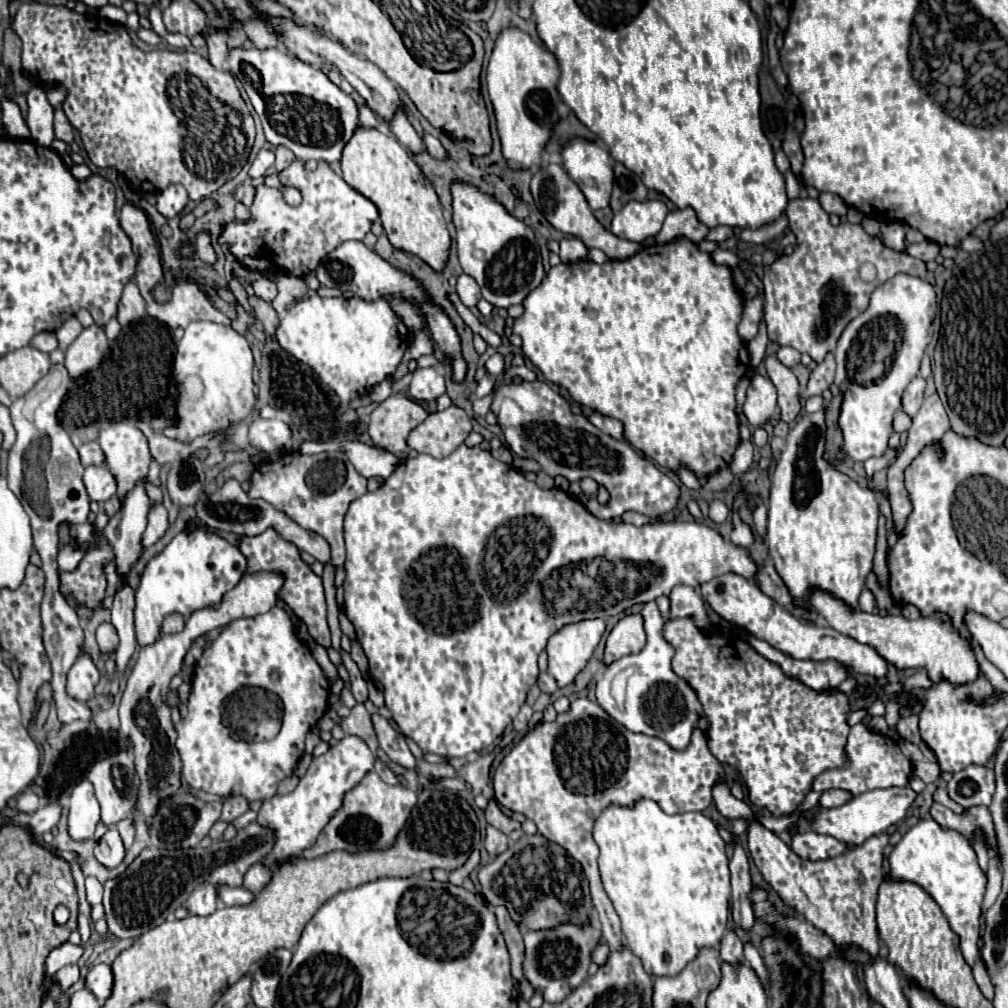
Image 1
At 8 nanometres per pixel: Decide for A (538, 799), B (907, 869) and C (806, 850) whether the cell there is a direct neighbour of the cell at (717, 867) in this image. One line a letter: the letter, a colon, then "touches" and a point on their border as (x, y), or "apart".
A: touches (633, 806)
B: apart
C: apart

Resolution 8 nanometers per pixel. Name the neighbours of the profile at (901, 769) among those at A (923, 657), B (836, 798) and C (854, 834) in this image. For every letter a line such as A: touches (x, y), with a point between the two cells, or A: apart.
A: apart
B: touches (841, 789)
C: touches (881, 788)

